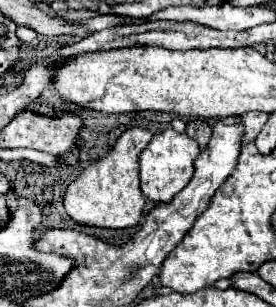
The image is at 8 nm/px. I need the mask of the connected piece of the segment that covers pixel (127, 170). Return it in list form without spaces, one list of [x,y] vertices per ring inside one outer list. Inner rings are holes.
[[[128,128],[116,142],[114,150],[98,158],[92,166],[82,170],[82,174],[68,186],[64,196],[64,208],[68,216],[80,226],[98,226],[98,228],[132,228],[140,222],[146,198],[140,190],[138,174],[138,156],[152,140],[152,132],[144,128]]]

